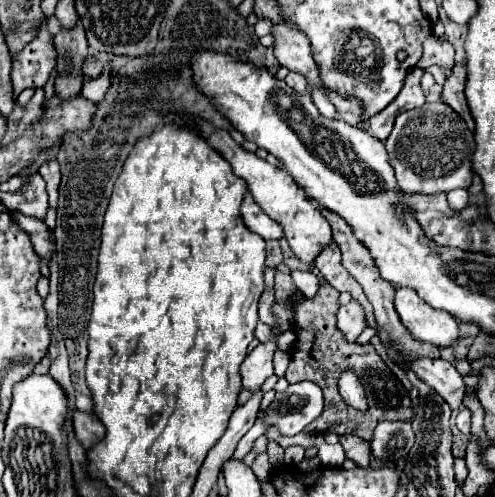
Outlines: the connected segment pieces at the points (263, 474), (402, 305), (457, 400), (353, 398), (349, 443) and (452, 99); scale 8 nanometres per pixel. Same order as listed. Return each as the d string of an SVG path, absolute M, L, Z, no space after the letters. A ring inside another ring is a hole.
M266 452L256 454L256 460L254 460L254 464L252 464L252 470L254 470L254 474L256 474L260 480L264 480L264 478L268 478L268 476L272 474L272 466L270 466L270 462L268 462L268 454L266 454Z
M396 288L394 306L414 338L436 346L450 346L458 338L456 320L448 312L430 308L430 304L416 292L410 292L410 288Z
M414 358L408 362L408 368L418 376L418 380L426 382L436 394L440 394L452 410L462 404L466 386L460 372L448 360Z
M346 370L346 372L342 372L342 376L340 376L340 396L342 396L344 402L350 404L352 408L358 408L358 410L362 410L362 412L368 410L364 386L362 386L360 378L358 378L352 370Z
M340 436L340 444L346 452L346 458L360 468L370 468L370 446L360 436Z
M454 64L442 88L442 102L446 102L454 112L458 112L462 120L468 124L468 128L474 130L474 120L470 116L466 96L464 96L464 84L466 84L466 68L464 64Z

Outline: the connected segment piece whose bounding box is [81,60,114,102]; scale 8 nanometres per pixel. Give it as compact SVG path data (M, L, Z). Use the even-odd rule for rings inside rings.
M107 60L104 63L102 76L95 81L85 81L81 90L81 95L92 102L100 102L110 86L110 72L114 69L114 61Z

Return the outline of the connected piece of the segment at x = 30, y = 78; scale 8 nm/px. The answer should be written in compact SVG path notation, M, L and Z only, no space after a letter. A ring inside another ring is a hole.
M46 24L40 28L40 34L22 48L22 52L12 56L12 92L14 100L24 88L42 88L50 76L50 72L56 68L54 62L54 46L52 36L46 30Z

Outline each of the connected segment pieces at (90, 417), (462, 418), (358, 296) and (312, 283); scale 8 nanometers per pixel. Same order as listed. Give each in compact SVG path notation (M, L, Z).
M74 410L74 432L86 450L104 438L104 428L100 420L94 414L82 410Z
M464 408L464 410L456 416L456 426L458 426L458 430L460 430L464 436L470 434L470 416L472 416L472 412L470 412L468 408Z
M332 240L320 254L318 254L318 260L314 260L314 266L320 270L320 274L328 280L330 286L334 286L338 292L350 292L354 300L358 300L366 312L366 326L376 330L376 334L380 334L380 328L374 320L374 310L372 310L372 304L368 302L362 286L346 272L346 268L342 266L340 262L340 248L338 244Z
M295 270L291 272L295 286L307 297L312 299L318 292L319 281L316 275L310 272Z

